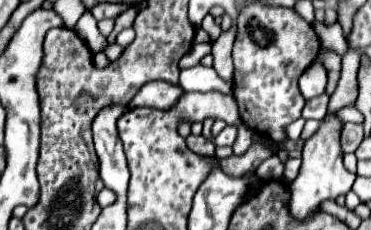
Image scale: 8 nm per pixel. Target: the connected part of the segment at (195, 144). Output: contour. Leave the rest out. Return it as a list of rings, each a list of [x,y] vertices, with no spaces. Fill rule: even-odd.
[[[189,134],[185,138],[185,142],[187,142],[189,150],[195,152],[195,154],[199,154],[201,158],[215,158],[215,144],[213,144],[213,140],[207,140],[203,134],[201,136]]]

